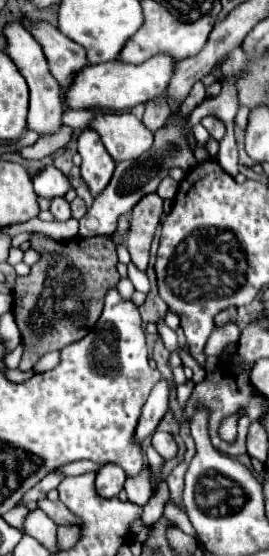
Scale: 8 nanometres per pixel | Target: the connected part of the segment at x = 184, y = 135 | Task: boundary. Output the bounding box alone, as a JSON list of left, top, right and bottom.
[80,80,239,238]

